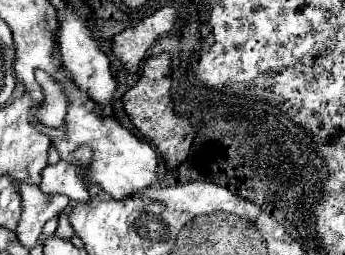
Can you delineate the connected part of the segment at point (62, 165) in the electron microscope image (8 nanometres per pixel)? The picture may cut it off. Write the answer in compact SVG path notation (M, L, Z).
M59 160L57 164L47 166L43 170L39 188L45 194L65 194L75 202L87 202L89 192L83 178L79 178L77 172L79 172L79 164Z

